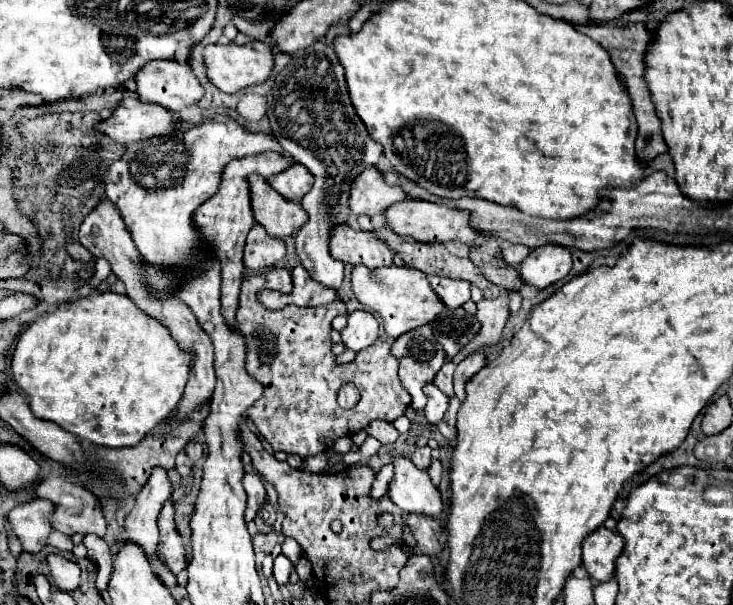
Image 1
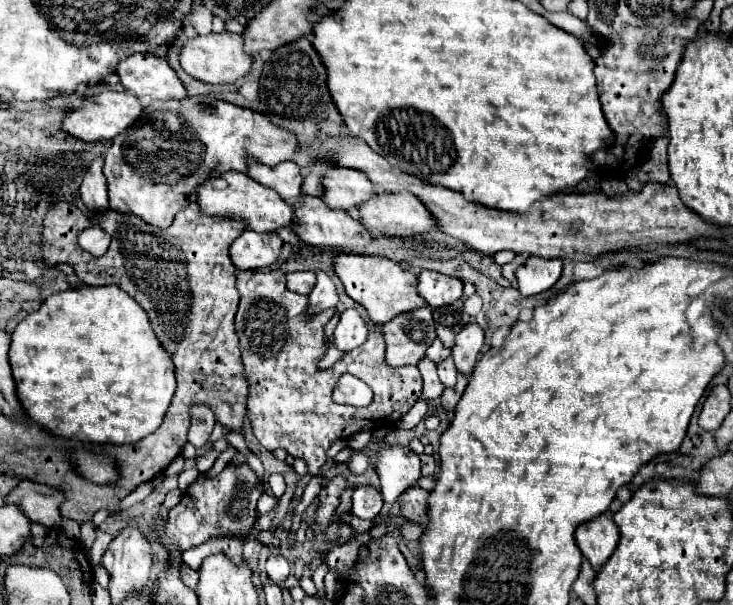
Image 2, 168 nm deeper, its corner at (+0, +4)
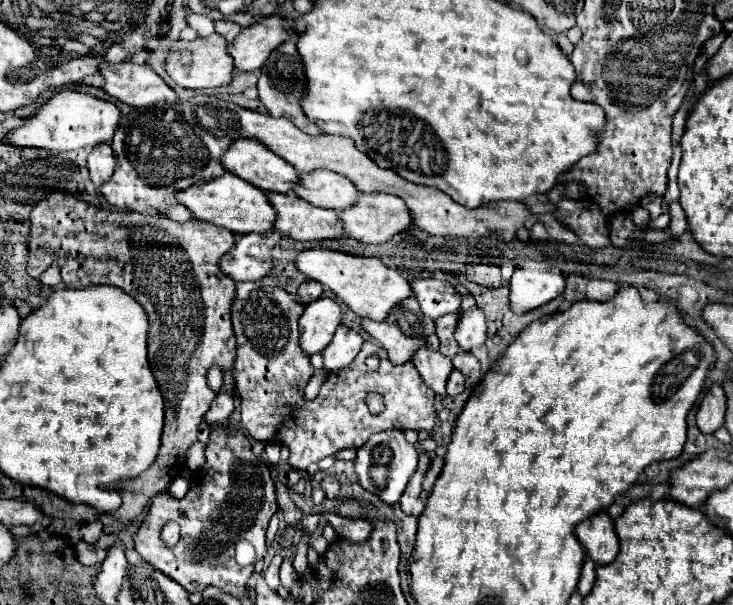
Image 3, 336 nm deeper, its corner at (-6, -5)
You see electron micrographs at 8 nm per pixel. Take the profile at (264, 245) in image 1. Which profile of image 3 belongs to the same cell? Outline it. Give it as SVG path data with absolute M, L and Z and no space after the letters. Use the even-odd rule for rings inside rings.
M239 240L235 248L223 256L223 272L227 272L227 276L231 276L235 282L257 282L273 270L273 260L269 258L265 246L253 242L253 248L261 248L261 254L247 254L245 240Z

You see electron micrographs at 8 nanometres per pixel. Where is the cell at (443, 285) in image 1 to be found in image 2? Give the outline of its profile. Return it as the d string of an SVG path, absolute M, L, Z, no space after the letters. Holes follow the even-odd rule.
M421 271L417 275L417 291L429 307L441 307L457 301L463 295L463 283L437 271Z

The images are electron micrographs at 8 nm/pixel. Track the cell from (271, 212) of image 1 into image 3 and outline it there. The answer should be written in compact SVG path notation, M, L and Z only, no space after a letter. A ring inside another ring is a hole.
M227 172L215 180L205 180L199 184L193 184L177 194L179 202L185 204L197 220L211 222L215 226L227 228L235 234L247 234L247 232L271 232L275 228L275 208L267 200L265 192L255 188L253 184L247 184L245 180L239 180L239 176Z

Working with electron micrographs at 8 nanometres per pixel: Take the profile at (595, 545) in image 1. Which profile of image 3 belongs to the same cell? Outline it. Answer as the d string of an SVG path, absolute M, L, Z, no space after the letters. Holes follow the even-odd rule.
M599 512L599 516L579 522L575 534L583 544L583 548L587 550L587 554L591 556L591 560L599 566L613 562L615 556L619 554L617 532L607 512Z

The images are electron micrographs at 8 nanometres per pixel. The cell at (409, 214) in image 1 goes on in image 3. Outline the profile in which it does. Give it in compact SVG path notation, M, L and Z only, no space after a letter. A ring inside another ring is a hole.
M361 194L357 204L341 214L341 220L343 220L345 236L365 244L385 244L399 232L405 232L407 228L413 226L413 216L407 204L399 196L391 196L391 194Z

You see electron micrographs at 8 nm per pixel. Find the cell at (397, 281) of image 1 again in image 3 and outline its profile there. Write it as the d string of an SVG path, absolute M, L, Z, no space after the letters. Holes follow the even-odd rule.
M309 248L295 258L295 264L307 278L331 288L337 294L337 298L341 298L359 318L385 322L385 318L395 306L413 296L411 284L399 274L399 270L385 266L381 258L353 256L347 252L327 248Z

